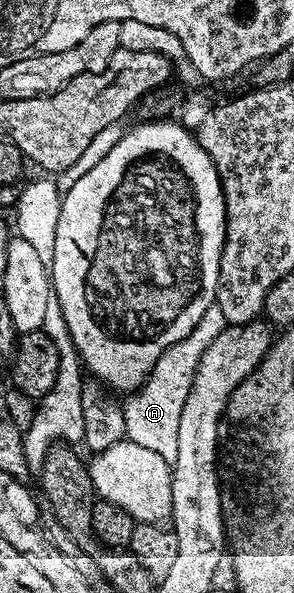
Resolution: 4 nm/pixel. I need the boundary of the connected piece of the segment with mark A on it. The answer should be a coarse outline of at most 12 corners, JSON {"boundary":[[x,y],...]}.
{"boundary":[[214,302],[124,401],[125,434],[170,466],[203,350],[227,327]]}

